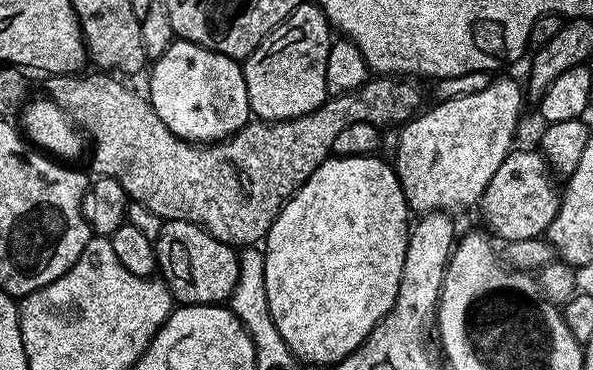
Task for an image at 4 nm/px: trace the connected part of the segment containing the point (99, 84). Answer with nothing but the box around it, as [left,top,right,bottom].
[44,73,422,249]

